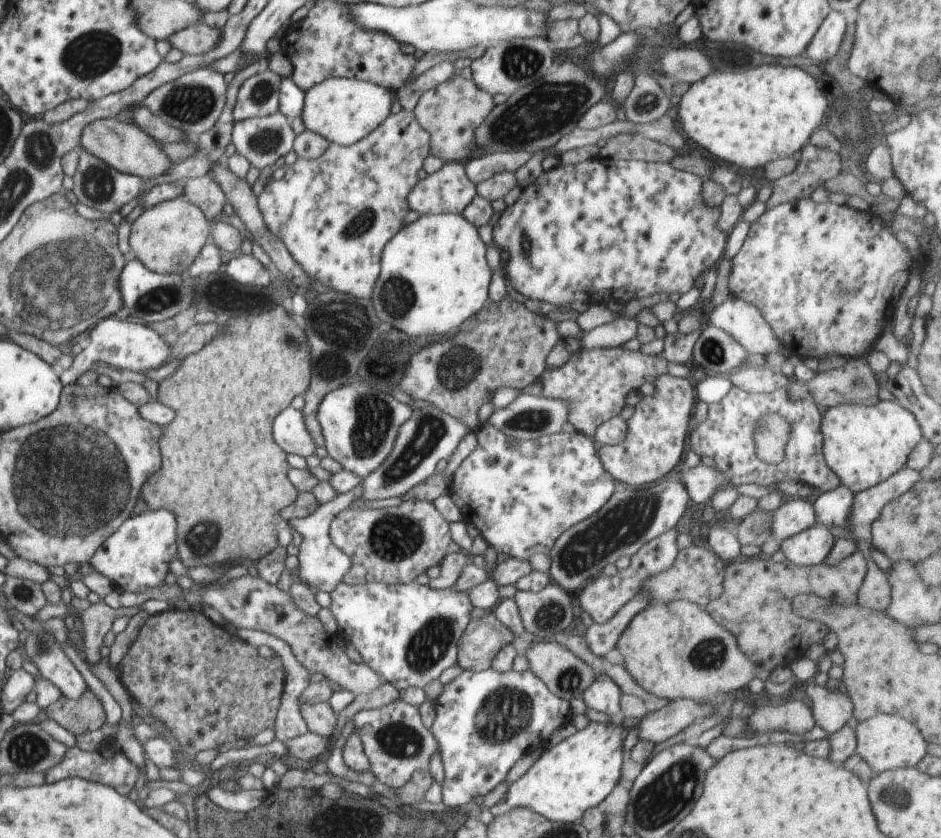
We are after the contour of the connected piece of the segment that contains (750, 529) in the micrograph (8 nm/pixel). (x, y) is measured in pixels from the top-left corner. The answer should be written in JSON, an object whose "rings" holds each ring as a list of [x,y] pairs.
{"rings":[[[758,508],[746,515],[738,526],[738,542],[742,546],[744,544],[754,544],[757,547],[761,547],[764,542],[768,542],[773,538],[772,517],[773,512]]]}

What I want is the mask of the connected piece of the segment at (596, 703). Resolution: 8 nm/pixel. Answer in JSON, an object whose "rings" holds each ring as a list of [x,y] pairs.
{"rings":[[[597,674],[596,678],[585,688],[583,700],[588,708],[620,718],[621,690],[608,675]]]}

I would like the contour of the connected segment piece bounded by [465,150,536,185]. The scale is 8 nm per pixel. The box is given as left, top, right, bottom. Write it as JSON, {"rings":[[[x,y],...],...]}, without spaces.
{"rings":[[[518,150],[516,152],[473,155],[465,161],[465,171],[468,178],[477,185],[494,175],[516,172],[521,166],[532,160],[534,154],[536,153]]]}

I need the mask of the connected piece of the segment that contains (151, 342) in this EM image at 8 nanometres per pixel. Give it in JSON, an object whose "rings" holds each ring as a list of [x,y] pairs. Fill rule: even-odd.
{"rings":[[[106,318],[93,329],[91,339],[84,345],[84,350],[73,358],[73,363],[68,369],[59,370],[58,375],[63,386],[73,385],[94,362],[143,373],[146,370],[158,370],[170,358],[171,347],[164,342],[164,337],[153,329],[142,324]]]}

